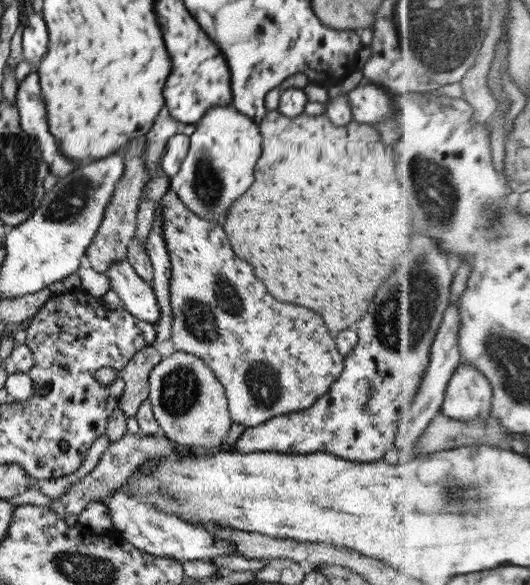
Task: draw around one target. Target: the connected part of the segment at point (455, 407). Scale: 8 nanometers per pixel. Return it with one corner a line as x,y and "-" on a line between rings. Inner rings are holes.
464,364
448,383
441,413
459,421
492,416
493,388
488,378
476,367

